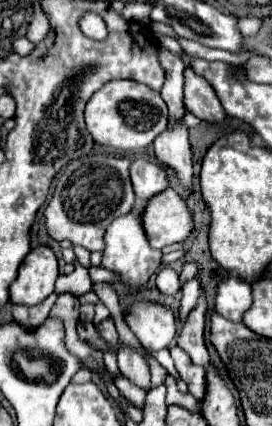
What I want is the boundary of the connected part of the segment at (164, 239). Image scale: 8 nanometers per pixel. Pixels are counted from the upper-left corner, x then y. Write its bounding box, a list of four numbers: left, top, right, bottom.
[142,188,194,248]

